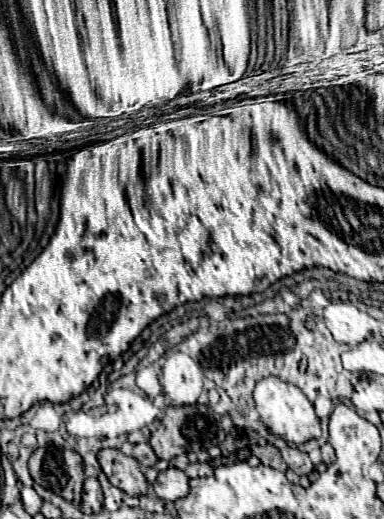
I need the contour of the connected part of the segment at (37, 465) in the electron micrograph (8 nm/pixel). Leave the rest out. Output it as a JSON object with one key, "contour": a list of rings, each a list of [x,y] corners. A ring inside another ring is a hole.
{"contour":[[[45,446],[37,448],[29,458],[31,478],[43,488],[53,490],[69,502],[81,502],[83,492],[83,460],[71,448]]]}

